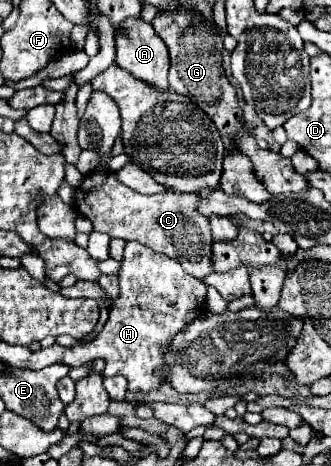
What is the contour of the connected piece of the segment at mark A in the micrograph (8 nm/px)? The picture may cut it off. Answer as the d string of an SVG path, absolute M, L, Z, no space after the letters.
M131 22L131 38L117 34L117 58L115 64L137 80L143 80L157 92L167 92L167 72L169 72L169 50L165 42L157 36L149 22Z

